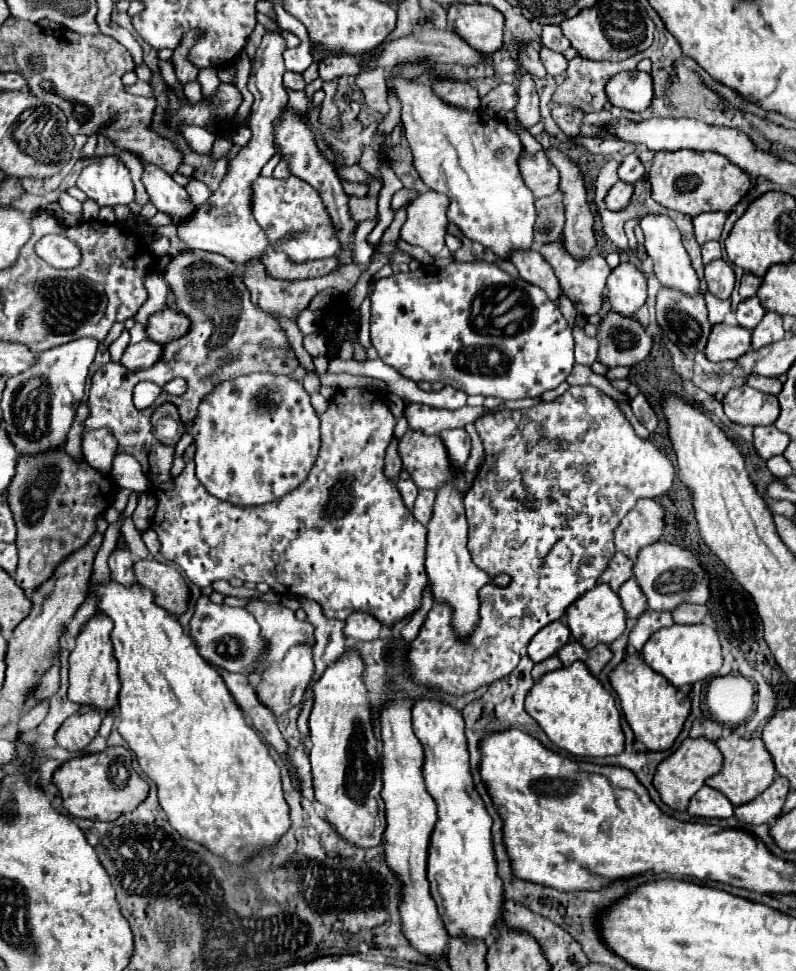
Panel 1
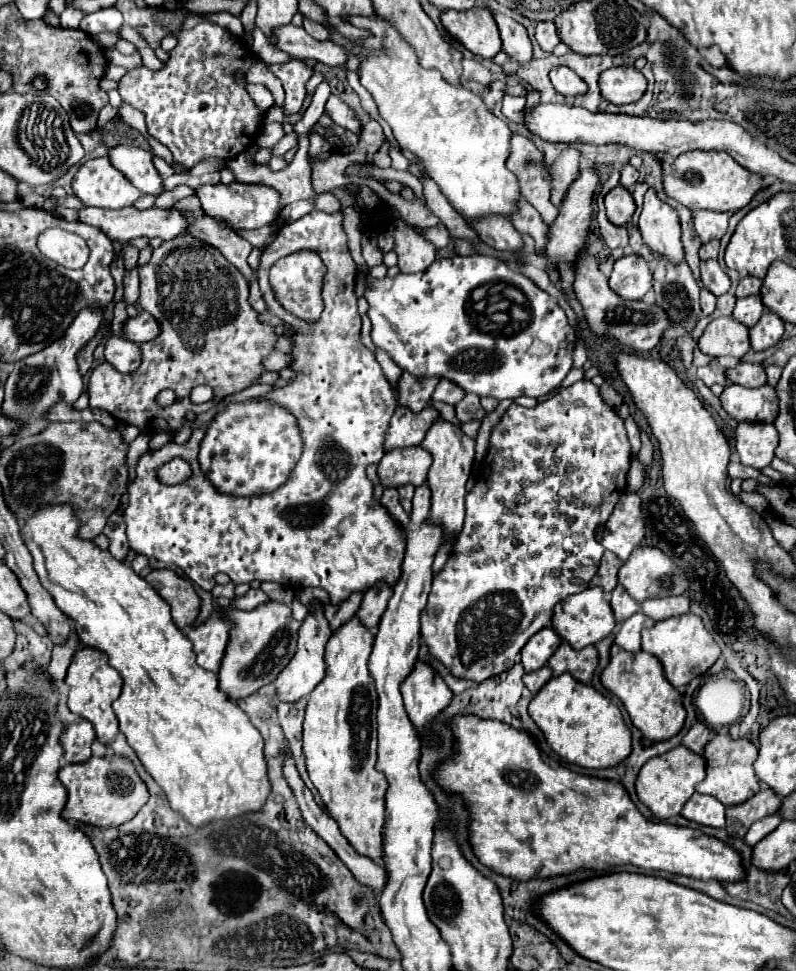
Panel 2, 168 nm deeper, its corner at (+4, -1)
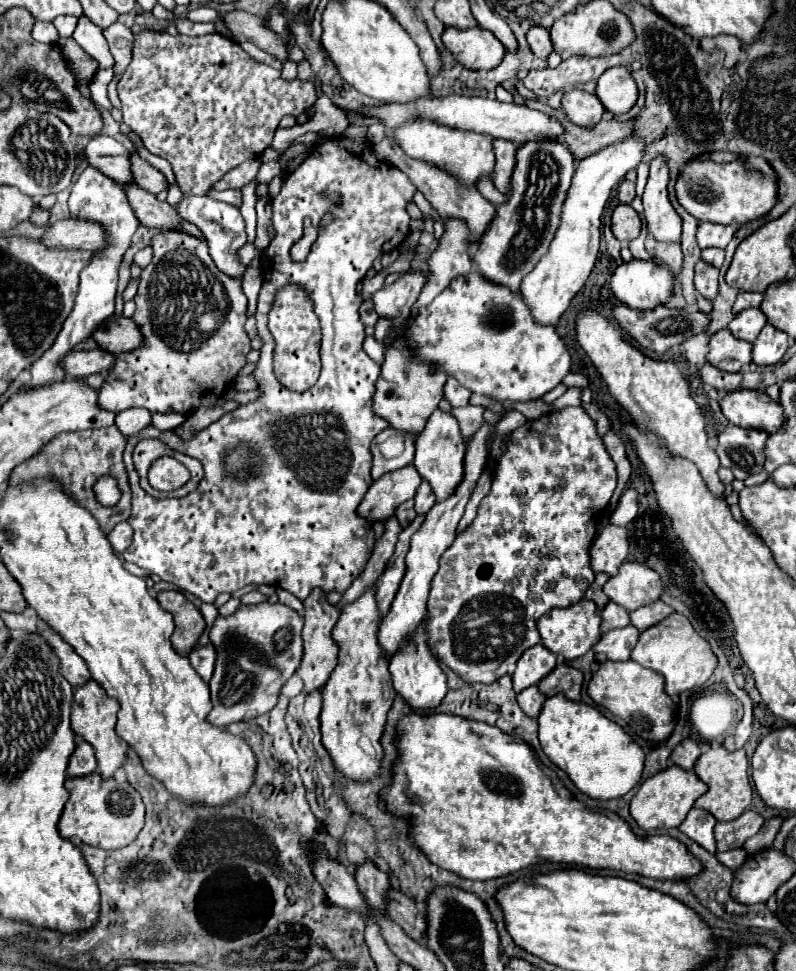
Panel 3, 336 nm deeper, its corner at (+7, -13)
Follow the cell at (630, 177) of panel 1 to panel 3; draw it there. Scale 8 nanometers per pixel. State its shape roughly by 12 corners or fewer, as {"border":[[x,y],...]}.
{"border":[[624,180],[618,186],[618,200],[630,204],[634,194],[634,182]]}

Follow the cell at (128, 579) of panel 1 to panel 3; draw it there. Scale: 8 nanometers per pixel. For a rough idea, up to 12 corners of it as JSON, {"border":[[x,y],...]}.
{"border":[[128,522],[116,524],[108,534],[108,542],[122,554],[132,542]]}

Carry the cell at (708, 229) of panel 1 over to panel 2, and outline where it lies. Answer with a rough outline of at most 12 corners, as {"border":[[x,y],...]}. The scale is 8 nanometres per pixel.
{"border":[[695,210],[701,242],[723,238],[731,214]]}

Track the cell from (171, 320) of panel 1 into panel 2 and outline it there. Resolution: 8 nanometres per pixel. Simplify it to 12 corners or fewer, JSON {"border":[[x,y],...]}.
{"border":[[149,312],[127,316],[127,340],[143,344],[159,334],[159,324]]}

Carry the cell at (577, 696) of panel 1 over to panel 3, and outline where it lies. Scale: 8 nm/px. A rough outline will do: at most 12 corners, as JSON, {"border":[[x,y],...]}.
{"border":[[544,702],[544,754],[610,800],[642,774],[642,748],[596,708]]}

